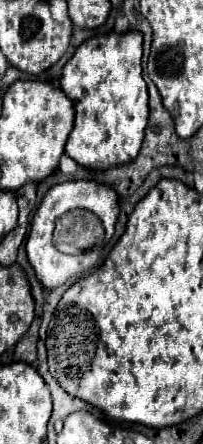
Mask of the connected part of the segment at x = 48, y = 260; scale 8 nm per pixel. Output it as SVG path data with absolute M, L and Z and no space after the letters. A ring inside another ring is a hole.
M65 181L65 183L53 185L47 191L47 195L43 197L39 209L33 215L29 239L27 239L27 245L25 245L29 263L33 265L35 275L43 283L45 289L55 289L55 287L63 285L67 279L71 279L75 275L81 275L83 271L87 271L89 267L93 267L97 263L97 257L99 257L95 253L97 247L93 247L89 251L79 251L77 255L67 255L67 253L61 253L57 247L53 247L53 229L55 229L57 219L63 217L65 211L77 209L77 207L81 207L85 211L91 211L91 213L95 213L101 219L103 229L105 229L103 243L107 243L113 237L115 221L117 221L117 215L119 215L119 195L117 195L117 191L111 185L97 183L97 181Z

